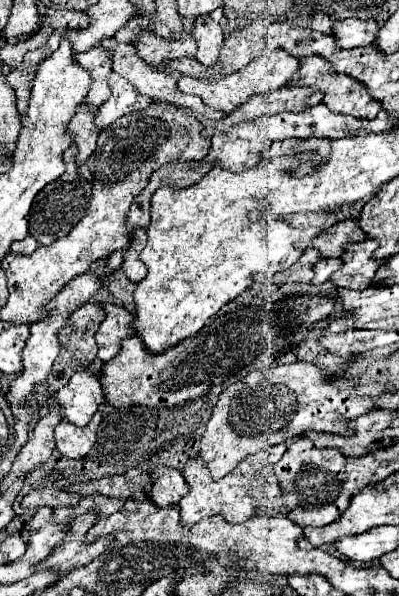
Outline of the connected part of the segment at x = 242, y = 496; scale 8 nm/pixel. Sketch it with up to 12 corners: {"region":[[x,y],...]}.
{"region":[[285,444],[251,454],[221,480],[199,456],[181,472],[181,522],[285,516],[273,472]]}

